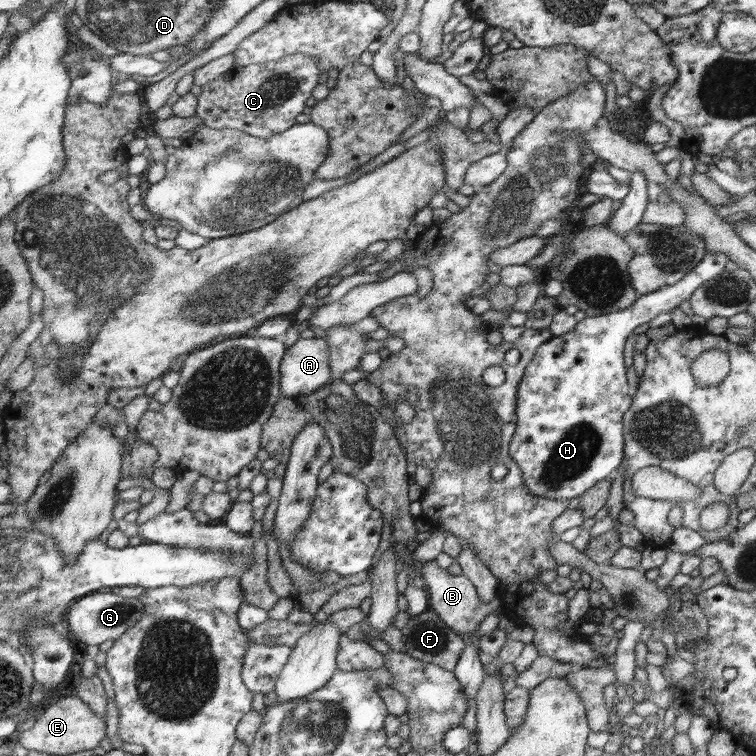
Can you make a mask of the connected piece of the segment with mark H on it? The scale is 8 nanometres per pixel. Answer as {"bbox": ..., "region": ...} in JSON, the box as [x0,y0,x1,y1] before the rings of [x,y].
{"bbox":[510,252,729,500],"region":[[[721,252],[707,256],[676,284],[668,285],[645,295],[639,295],[634,305],[608,314],[587,315],[567,334],[552,337],[541,344],[526,365],[518,386],[518,425],[511,438],[510,453],[524,474],[525,485],[532,494],[551,499],[570,500],[587,492],[592,486],[612,477],[625,456],[625,430],[623,418],[630,408],[630,394],[624,368],[626,336],[640,324],[650,323],[662,312],[672,312],[692,293],[711,278],[718,276],[729,258]]]}

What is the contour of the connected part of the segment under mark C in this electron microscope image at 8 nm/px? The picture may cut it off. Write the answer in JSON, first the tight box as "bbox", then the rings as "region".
{"bbox":[195,53,320,138],"region":[[[296,53],[268,63],[244,66],[242,69],[232,68],[216,80],[202,86],[198,99],[198,113],[195,115],[205,126],[214,129],[234,129],[258,138],[268,138],[280,134],[296,124],[296,117],[304,112],[306,102],[318,85],[320,65],[316,57]]]}

